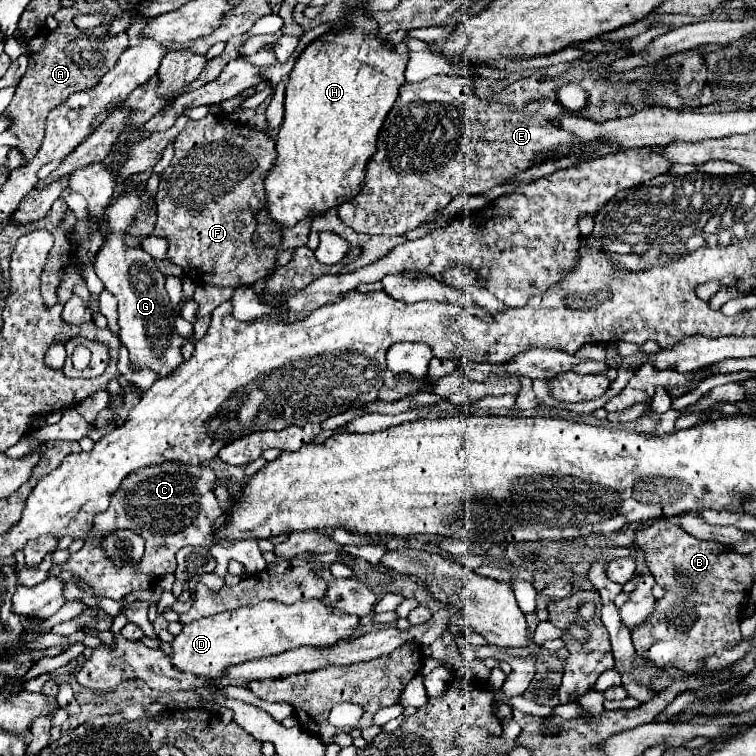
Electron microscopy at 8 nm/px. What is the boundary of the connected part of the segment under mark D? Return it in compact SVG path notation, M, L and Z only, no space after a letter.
M320 599L298 601L294 605L264 601L184 625L172 641L172 665L180 671L192 671L198 677L222 679L228 667L246 659L270 657L302 645L334 645L340 639L352 637L356 627L360 627L358 617L340 613Z

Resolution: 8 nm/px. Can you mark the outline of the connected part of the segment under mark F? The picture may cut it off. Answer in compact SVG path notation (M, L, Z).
M206 115L198 121L190 119L186 127L178 133L174 141L176 153L172 163L160 175L160 187L156 193L156 223L152 235L164 237L168 241L166 257L184 269L186 277L190 277L198 285L214 285L214 287L250 287L254 281L272 273L276 265L276 253L288 247L302 247L308 241L312 219L304 219L290 229L282 229L284 241L278 247L256 249L252 243L252 231L256 229L254 215L258 209L266 209L264 203L264 177L276 159L276 141L268 133L260 133L248 129L242 123L232 123L224 115Z

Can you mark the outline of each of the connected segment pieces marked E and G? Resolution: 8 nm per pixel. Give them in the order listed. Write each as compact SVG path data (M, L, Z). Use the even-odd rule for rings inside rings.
M432 75L418 83L404 83L380 131L378 151L368 163L366 185L360 195L340 205L338 217L360 233L404 235L406 231L422 225L438 209L444 209L460 193L478 195L506 179L514 179L516 173L522 173L536 163L536 153L556 149L568 153L572 139L574 137L570 133L538 115L524 115L502 103L478 99L472 91L468 95L464 77Z
M132 191L130 197L120 197L108 207L108 227L106 245L100 249L94 261L96 275L102 279L104 287L118 297L118 327L120 327L120 341L130 353L130 369L142 371L150 369L160 377L168 377L172 369L176 369L184 359L180 349L184 345L184 337L176 333L170 297L164 287L164 275L152 261L144 249L128 249L124 247L126 229L132 225L136 211L140 209L140 199ZM122 321L122 323L120 323Z

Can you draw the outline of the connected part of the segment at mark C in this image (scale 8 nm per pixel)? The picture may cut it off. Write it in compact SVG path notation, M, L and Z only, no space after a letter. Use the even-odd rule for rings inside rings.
M162 463L130 473L120 489L112 495L110 507L96 515L92 529L86 535L86 545L68 557L60 567L54 565L48 577L58 577L62 571L80 577L94 589L98 597L122 601L134 591L148 589L160 575L176 571L176 551L186 545L218 545L216 529L222 525L222 507L214 495L216 475L208 467L190 467L184 463ZM116 529L132 529L146 541L144 557L132 565L116 565L102 549L102 539Z

